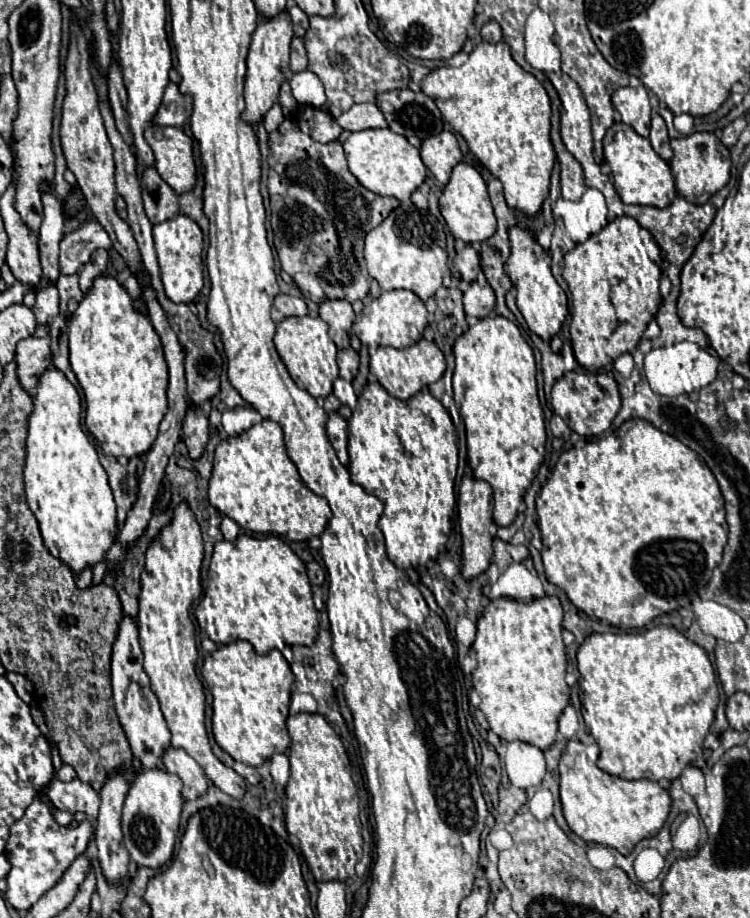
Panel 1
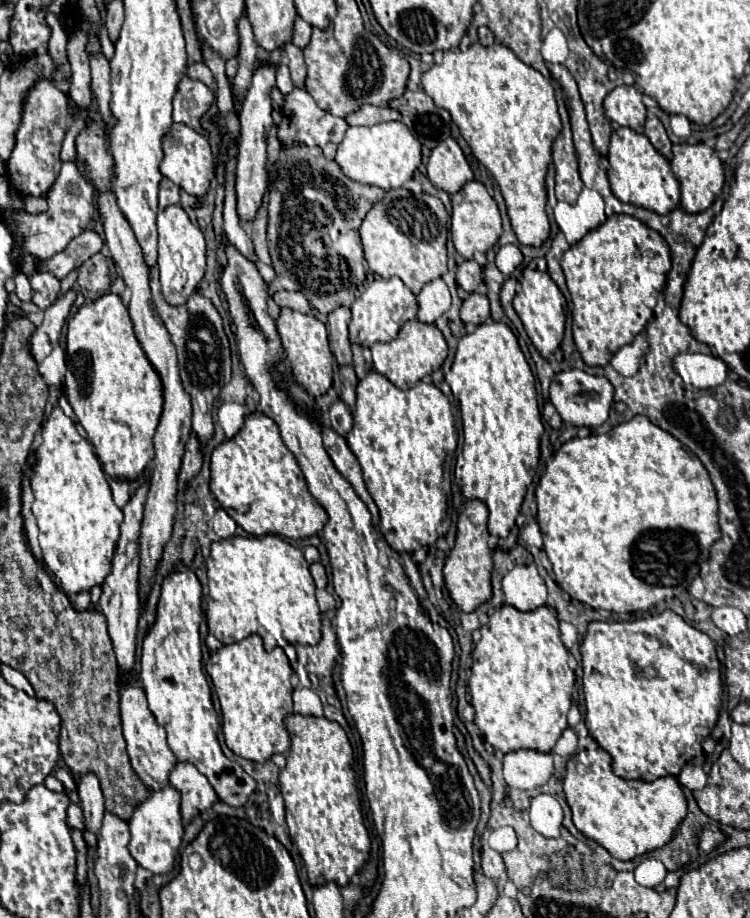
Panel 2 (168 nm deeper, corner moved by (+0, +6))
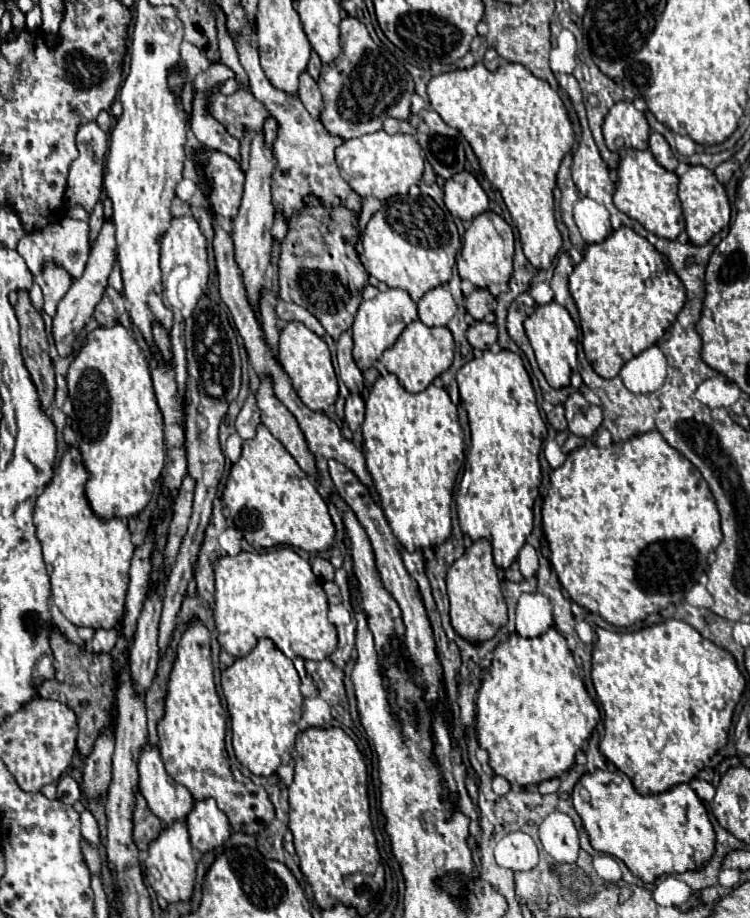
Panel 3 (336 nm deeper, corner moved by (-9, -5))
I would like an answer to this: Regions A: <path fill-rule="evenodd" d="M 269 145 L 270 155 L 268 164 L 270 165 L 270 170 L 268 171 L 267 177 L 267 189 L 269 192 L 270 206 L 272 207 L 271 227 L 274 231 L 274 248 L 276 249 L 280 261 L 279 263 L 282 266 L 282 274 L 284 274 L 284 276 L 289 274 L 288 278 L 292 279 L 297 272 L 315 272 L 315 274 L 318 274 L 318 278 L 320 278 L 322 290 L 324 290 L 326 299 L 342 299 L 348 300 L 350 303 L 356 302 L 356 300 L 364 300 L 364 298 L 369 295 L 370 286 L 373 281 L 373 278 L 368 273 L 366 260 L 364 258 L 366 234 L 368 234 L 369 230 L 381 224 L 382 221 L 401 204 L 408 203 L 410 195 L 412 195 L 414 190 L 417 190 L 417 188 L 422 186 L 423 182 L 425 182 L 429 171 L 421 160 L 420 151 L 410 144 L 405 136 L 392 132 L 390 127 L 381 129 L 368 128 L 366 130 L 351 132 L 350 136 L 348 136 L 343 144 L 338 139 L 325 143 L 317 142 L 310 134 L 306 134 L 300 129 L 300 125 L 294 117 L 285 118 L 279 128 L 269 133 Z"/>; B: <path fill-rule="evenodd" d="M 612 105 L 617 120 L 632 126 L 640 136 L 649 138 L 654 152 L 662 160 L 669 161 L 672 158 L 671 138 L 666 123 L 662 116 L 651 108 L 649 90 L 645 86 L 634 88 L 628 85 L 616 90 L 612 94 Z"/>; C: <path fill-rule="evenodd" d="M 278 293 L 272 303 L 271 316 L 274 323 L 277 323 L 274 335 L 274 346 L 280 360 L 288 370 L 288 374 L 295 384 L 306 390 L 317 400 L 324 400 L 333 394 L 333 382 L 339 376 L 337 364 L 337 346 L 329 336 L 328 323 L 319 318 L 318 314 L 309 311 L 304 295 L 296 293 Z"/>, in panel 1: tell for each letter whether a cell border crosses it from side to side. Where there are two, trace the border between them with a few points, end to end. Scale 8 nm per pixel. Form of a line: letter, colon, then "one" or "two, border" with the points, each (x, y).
A: two, border (343, 144), (342, 147), (349, 171), (371, 191), (380, 195), (395, 197), (401, 203)
B: two, border (653, 111), (650, 114), (648, 136)
C: two, border (309, 313), (303, 316), (286, 317), (277, 323)

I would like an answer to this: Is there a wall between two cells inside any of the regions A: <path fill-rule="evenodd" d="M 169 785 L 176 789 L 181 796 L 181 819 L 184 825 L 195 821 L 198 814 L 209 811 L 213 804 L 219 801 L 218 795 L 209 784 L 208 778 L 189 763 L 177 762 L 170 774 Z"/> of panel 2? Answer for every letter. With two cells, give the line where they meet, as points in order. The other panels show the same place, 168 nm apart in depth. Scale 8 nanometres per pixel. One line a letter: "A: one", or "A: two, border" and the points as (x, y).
A: one

